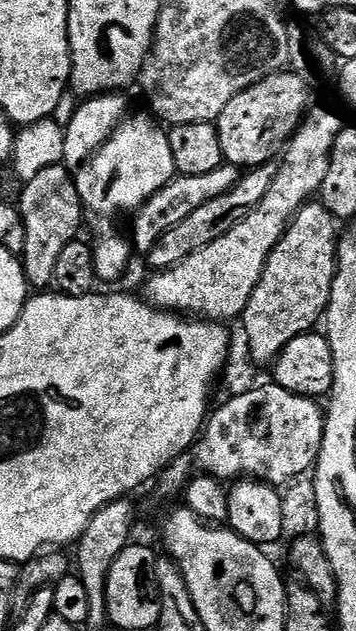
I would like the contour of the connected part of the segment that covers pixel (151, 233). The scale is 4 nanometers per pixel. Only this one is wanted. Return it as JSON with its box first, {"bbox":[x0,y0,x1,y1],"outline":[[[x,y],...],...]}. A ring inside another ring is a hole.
{"bbox":[132,161,239,253],"outline":[[[224,161],[216,169],[212,169],[212,173],[200,173],[200,177],[178,175],[171,179],[168,185],[164,185],[164,189],[157,191],[143,207],[138,208],[133,216],[133,219],[135,218],[134,235],[132,234],[133,250],[149,253],[156,245],[156,241],[160,241],[160,237],[164,237],[164,233],[168,233],[168,229],[180,225],[180,221],[184,221],[184,217],[188,217],[188,214],[196,213],[196,209],[200,209],[200,205],[208,205],[208,201],[212,201],[212,197],[220,197],[224,193],[228,193],[228,189],[236,186],[239,178],[239,168]]]}

